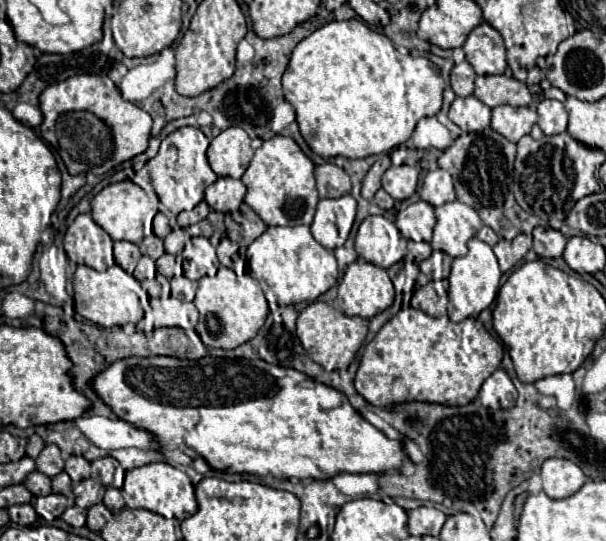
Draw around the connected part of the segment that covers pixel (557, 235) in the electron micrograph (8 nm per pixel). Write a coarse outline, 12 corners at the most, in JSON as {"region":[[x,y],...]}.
{"region":[[537,226],[533,250],[539,258],[561,256],[567,238],[559,230]]}

